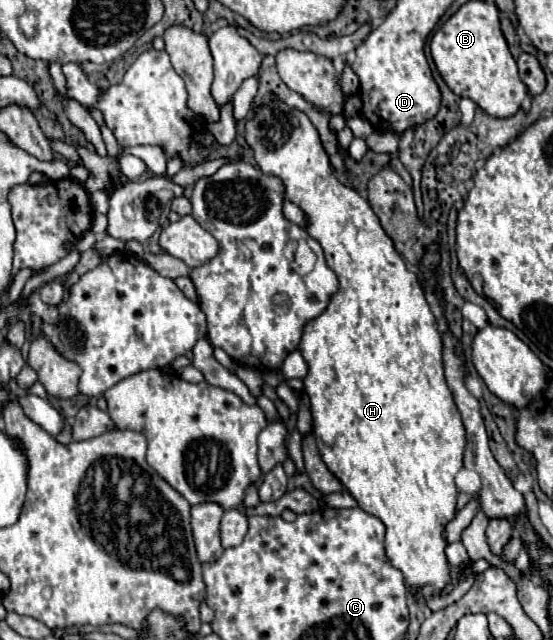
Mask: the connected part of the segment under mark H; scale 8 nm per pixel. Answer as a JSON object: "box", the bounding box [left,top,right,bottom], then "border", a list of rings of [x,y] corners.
{"box":[246,96,466,594],"border":[[[276,96],[270,98],[270,104],[258,106],[254,116],[248,120],[246,124],[246,142],[254,152],[254,158],[260,166],[262,172],[270,174],[270,176],[278,176],[282,180],[282,184],[286,186],[286,198],[290,202],[294,202],[296,206],[300,206],[308,218],[308,226],[306,232],[318,240],[318,244],[324,250],[326,262],[330,268],[334,268],[338,280],[340,280],[340,290],[332,296],[328,308],[314,318],[312,322],[308,322],[304,326],[302,332],[302,340],[300,340],[300,352],[306,360],[306,364],[310,366],[306,378],[304,378],[304,390],[310,396],[310,404],[312,404],[312,418],[314,418],[314,434],[316,434],[316,444],[320,450],[320,456],[324,460],[324,464],[328,466],[328,470],[344,484],[344,488],[354,496],[354,500],[358,502],[358,506],[376,516],[378,520],[382,520],[382,524],[386,526],[386,556],[390,560],[390,564],[394,568],[398,568],[404,574],[404,582],[406,588],[412,592],[420,592],[424,586],[432,586],[434,594],[442,594],[444,588],[450,582],[450,564],[448,558],[444,554],[448,542],[444,538],[444,528],[446,524],[456,516],[456,498],[458,498],[458,490],[454,484],[454,476],[458,474],[458,470],[464,466],[464,450],[466,450],[466,430],[460,418],[460,412],[454,404],[454,398],[448,390],[446,378],[444,378],[444,368],[442,368],[442,340],[440,340],[440,332],[438,332],[438,324],[436,318],[426,302],[424,290],[418,282],[418,276],[408,272],[402,256],[394,250],[392,240],[386,236],[386,232],[380,228],[380,222],[376,220],[376,214],[372,212],[368,200],[364,200],[354,188],[346,188],[344,184],[340,184],[336,180],[336,176],[332,174],[328,156],[320,144],[318,132],[312,126],[312,122],[308,120],[308,116],[300,110],[292,110],[288,108],[284,102],[280,102]]]}

